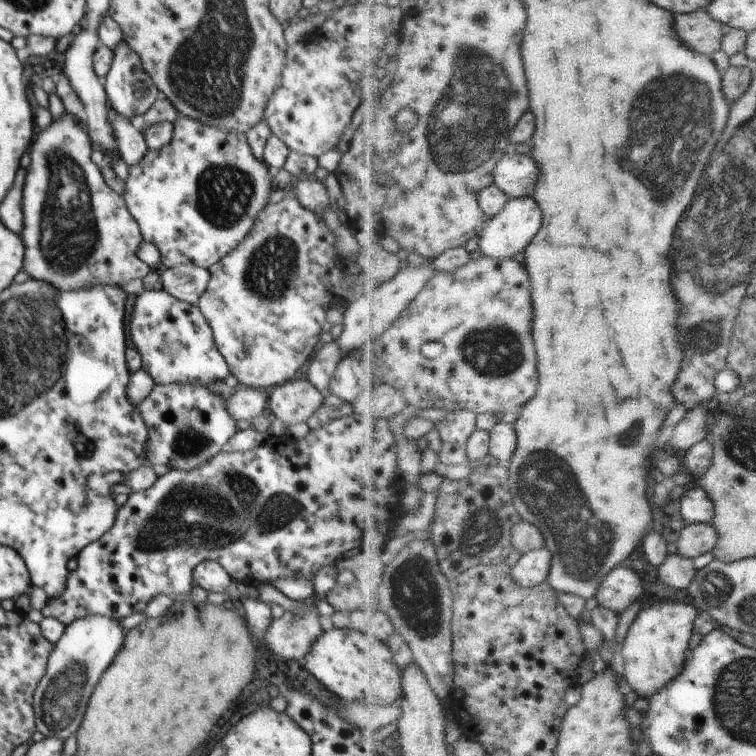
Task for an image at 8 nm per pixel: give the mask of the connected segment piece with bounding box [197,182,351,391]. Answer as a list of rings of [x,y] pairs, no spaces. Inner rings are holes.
[[[293,182],[283,190],[284,198],[282,198],[281,202],[268,204],[268,206],[258,214],[254,226],[252,226],[250,232],[248,232],[248,236],[246,236],[232,252],[229,252],[220,262],[216,262],[214,266],[209,268],[211,277],[208,281],[207,289],[204,291],[204,294],[200,296],[200,300],[197,304],[197,307],[202,311],[202,314],[206,317],[212,329],[216,348],[218,348],[220,354],[224,356],[230,372],[232,376],[238,380],[238,384],[267,391],[271,391],[273,387],[284,384],[286,381],[290,381],[302,375],[302,372],[305,370],[314,352],[326,338],[322,332],[322,324],[324,324],[326,320],[335,317],[335,315],[344,308],[344,306],[340,306],[338,300],[336,300],[336,302],[332,300],[332,294],[320,284],[320,276],[332,270],[334,258],[336,258],[339,252],[346,251],[351,237],[341,223],[328,220],[322,215],[318,216],[318,214],[314,214],[312,210],[306,210],[294,196],[292,186]]]

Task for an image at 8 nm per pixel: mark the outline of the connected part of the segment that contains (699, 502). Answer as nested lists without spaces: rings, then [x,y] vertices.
[[[696,484],[682,496],[681,511],[690,525],[712,523],[716,516],[716,504],[708,490]]]

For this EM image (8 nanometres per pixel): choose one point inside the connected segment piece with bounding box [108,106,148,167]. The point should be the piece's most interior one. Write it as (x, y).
(131, 144)

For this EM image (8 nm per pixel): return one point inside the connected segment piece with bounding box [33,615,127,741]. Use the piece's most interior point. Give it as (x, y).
(79, 659)

